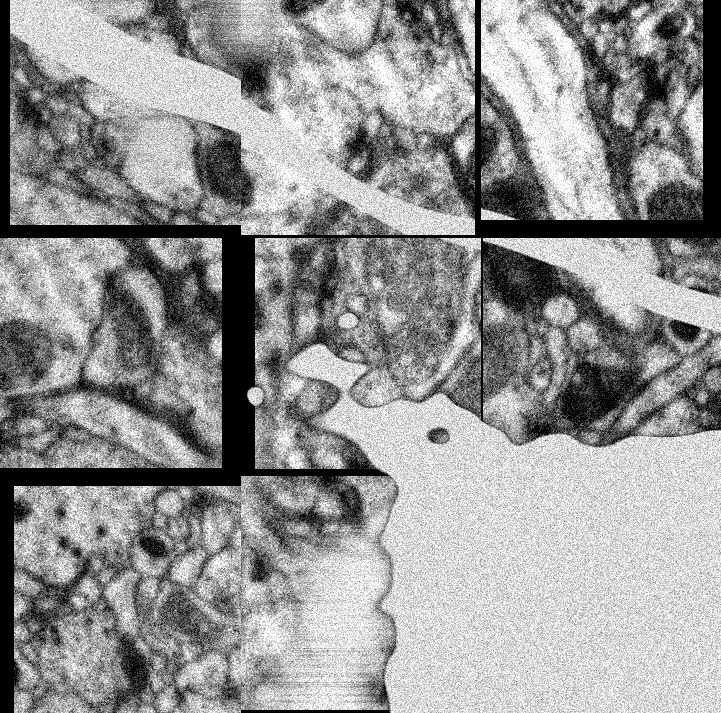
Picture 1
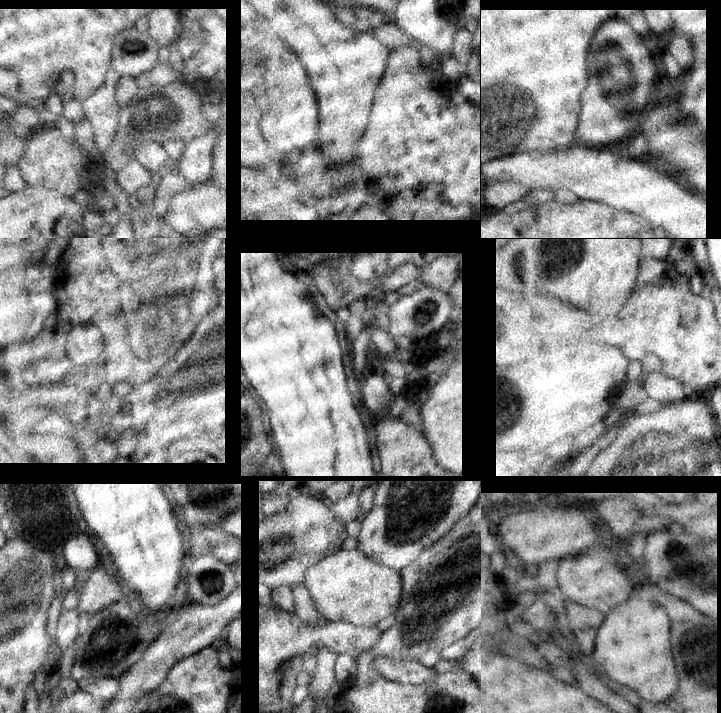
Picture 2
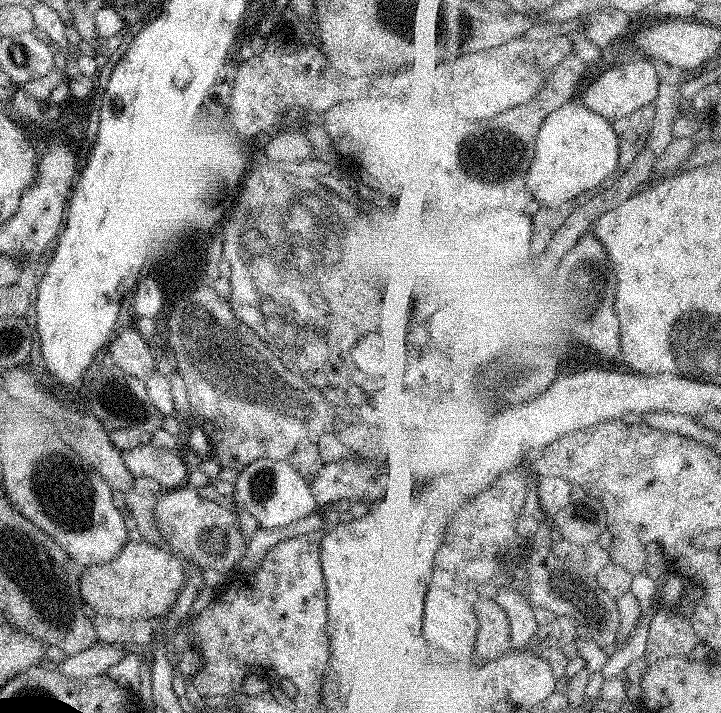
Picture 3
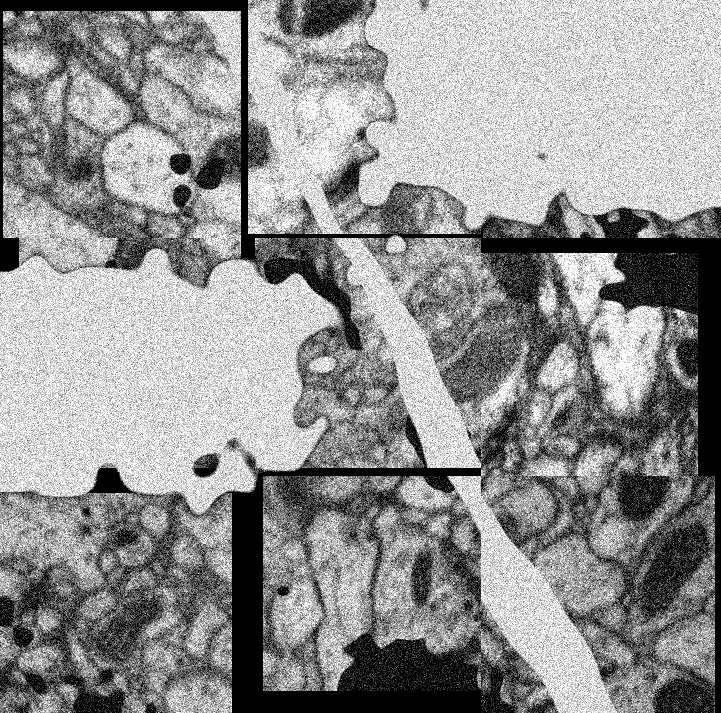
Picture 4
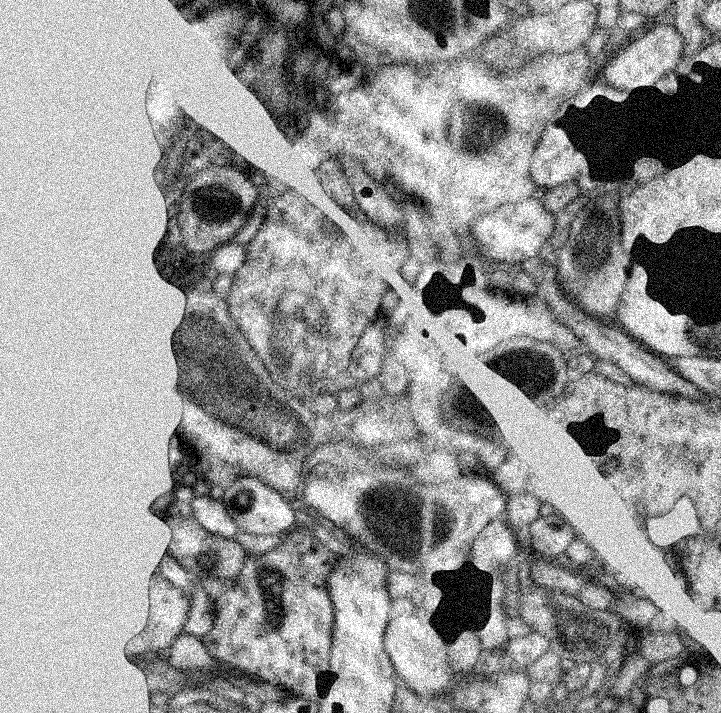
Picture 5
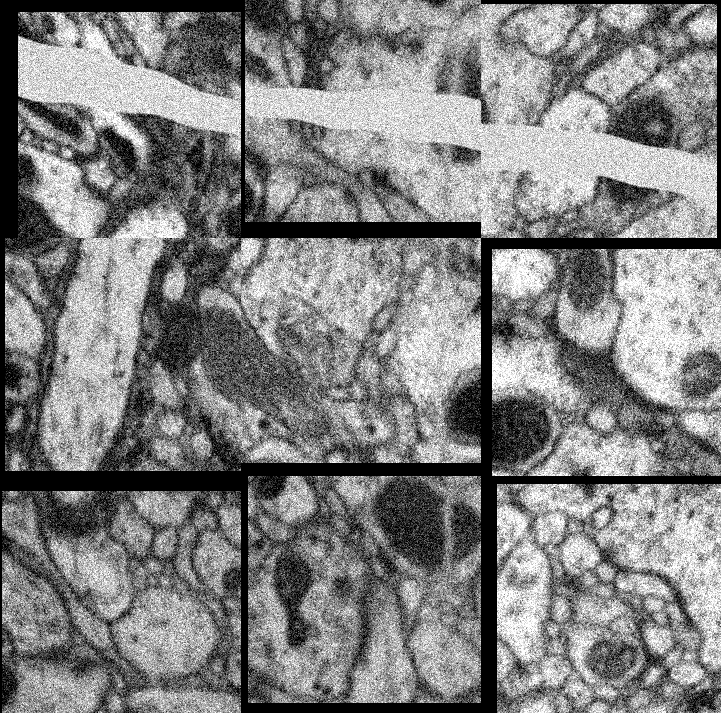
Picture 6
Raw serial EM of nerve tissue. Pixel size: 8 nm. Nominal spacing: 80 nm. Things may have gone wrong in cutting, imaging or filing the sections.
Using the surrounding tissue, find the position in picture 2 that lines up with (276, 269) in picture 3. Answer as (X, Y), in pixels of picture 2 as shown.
(170, 257)

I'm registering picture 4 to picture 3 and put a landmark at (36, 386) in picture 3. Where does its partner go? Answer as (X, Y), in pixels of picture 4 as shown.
(656, 395)

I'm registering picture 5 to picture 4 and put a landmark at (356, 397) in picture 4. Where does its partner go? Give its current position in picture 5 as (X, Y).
(340, 411)

